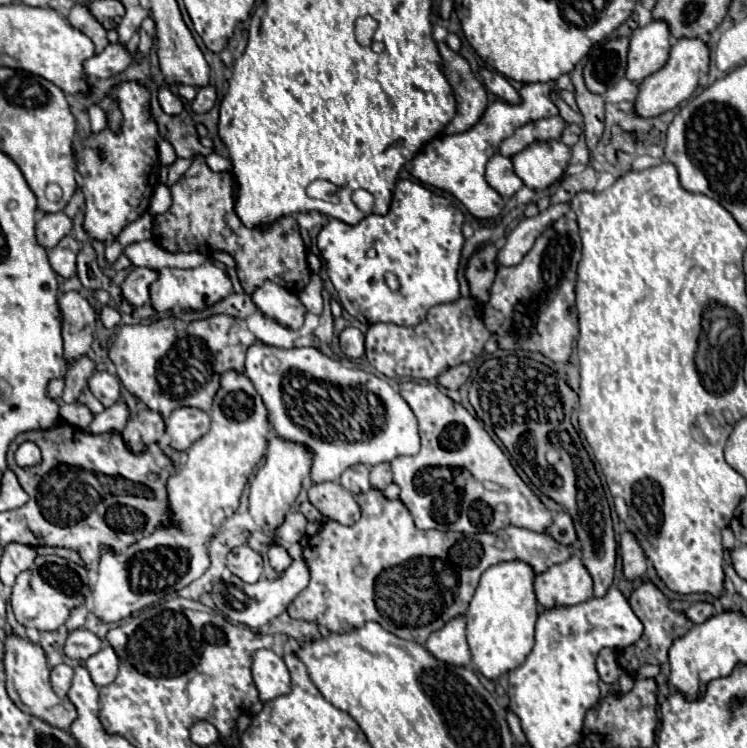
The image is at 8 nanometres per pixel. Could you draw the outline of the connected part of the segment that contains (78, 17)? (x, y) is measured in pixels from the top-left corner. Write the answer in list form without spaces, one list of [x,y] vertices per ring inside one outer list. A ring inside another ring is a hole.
[[[73,6],[71,12],[69,12],[69,16],[67,16],[67,20],[69,20],[69,24],[71,24],[75,30],[87,34],[87,36],[93,40],[93,44],[95,44],[95,54],[99,54],[99,52],[105,50],[105,46],[109,44],[109,42],[107,42],[107,32],[105,32],[105,28],[91,16],[91,12],[89,12],[85,6]]]

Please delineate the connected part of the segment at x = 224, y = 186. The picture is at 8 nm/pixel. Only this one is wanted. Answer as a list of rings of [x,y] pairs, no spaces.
[[[197,154],[189,170],[171,186],[173,204],[165,214],[153,218],[153,240],[169,252],[203,252],[211,254],[213,250],[223,250],[235,258],[237,274],[241,286],[247,294],[255,292],[259,284],[271,280],[293,294],[299,294],[311,280],[311,270],[307,264],[305,244],[299,234],[297,220],[285,216],[275,222],[267,232],[245,228],[237,218],[233,206],[235,180],[231,172],[213,172],[205,158]]]

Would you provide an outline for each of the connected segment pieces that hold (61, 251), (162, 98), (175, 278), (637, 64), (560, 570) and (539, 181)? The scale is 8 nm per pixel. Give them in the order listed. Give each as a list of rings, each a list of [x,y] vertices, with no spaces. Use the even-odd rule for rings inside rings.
[[[65,236],[53,250],[49,250],[49,264],[59,276],[71,278],[75,276],[77,254],[79,254],[79,244],[71,236]]]
[[[161,86],[159,92],[157,92],[157,98],[159,98],[159,104],[163,108],[165,114],[181,114],[183,112],[183,102],[181,98],[167,86]]]
[[[211,256],[197,268],[187,268],[187,270],[185,268],[161,268],[157,270],[157,274],[159,274],[157,280],[149,286],[151,306],[157,312],[167,312],[167,310],[173,310],[175,306],[179,306],[183,312],[189,312],[189,310],[203,312],[205,308],[227,298],[233,290],[227,272],[219,268]]]
[[[661,20],[637,28],[629,44],[629,60],[625,78],[639,84],[657,72],[669,58],[669,28]]]
[[[571,556],[535,578],[535,596],[545,610],[555,604],[575,606],[593,596],[593,582],[581,558]]]
[[[561,140],[535,142],[513,158],[515,174],[523,180],[527,188],[545,190],[555,184],[569,162],[569,146]]]

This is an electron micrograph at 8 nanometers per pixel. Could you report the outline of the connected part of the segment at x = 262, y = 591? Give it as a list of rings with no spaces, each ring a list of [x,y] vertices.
[[[293,560],[291,566],[277,578],[277,580],[259,580],[255,584],[247,584],[243,580],[239,580],[237,576],[231,576],[231,580],[225,584],[217,584],[211,592],[211,598],[215,602],[215,606],[227,616],[231,618],[233,622],[239,622],[239,624],[245,624],[253,630],[257,630],[259,626],[263,624],[269,624],[271,620],[275,620],[281,612],[287,610],[287,606],[293,602],[293,598],[303,590],[307,588],[309,584],[309,568],[305,564],[305,560]]]

